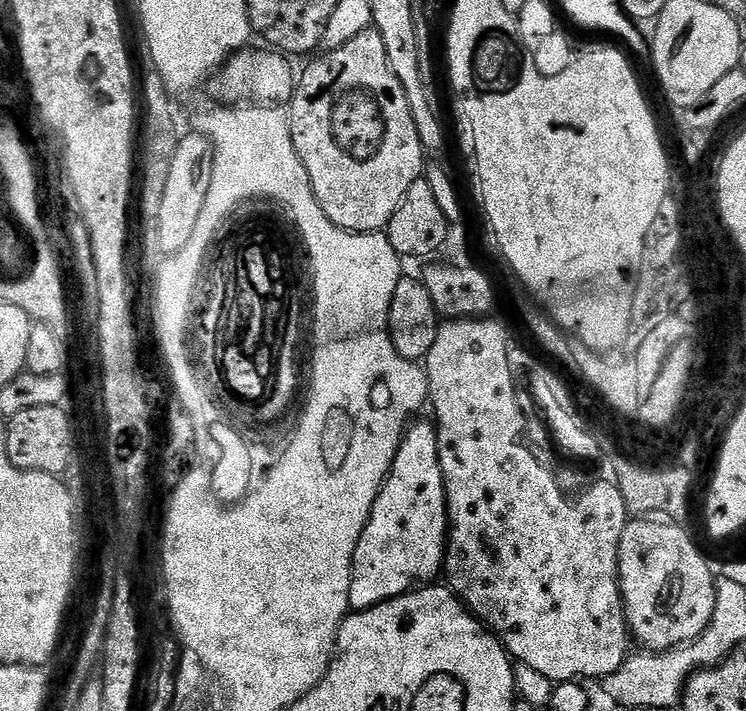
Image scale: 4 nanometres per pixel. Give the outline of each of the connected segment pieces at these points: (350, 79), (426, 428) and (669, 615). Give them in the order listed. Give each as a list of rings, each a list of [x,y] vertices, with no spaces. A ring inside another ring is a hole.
[[[368,27],[350,42],[332,51],[325,51],[323,55],[321,60],[314,61],[304,73],[300,72],[295,81],[295,92],[287,109],[294,150],[302,166],[306,166],[306,174],[310,178],[310,186],[314,190],[318,206],[322,206],[326,218],[330,218],[330,222],[334,222],[336,228],[342,228],[345,232],[383,233],[388,227],[390,218],[394,218],[394,210],[398,210],[402,198],[406,198],[406,190],[410,190],[410,186],[414,186],[414,182],[418,182],[425,175],[426,153],[418,138],[418,126],[414,126],[414,118],[410,114],[410,102],[406,102],[406,90],[402,90],[402,82],[398,82],[398,78],[390,70],[386,58],[386,46],[382,46],[382,38],[377,34],[375,27]]]
[[[413,423],[405,432],[402,442],[398,446],[398,454],[394,458],[391,470],[384,480],[383,486],[380,487],[378,498],[374,502],[374,506],[370,510],[370,518],[366,522],[366,526],[362,530],[362,538],[358,538],[358,546],[352,555],[352,573],[350,574],[350,602],[349,609],[352,612],[361,612],[362,610],[370,610],[374,606],[378,606],[387,600],[398,598],[402,594],[411,592],[421,586],[427,585],[437,575],[441,575],[444,566],[444,549],[448,547],[448,499],[446,498],[446,490],[444,489],[444,479],[442,478],[442,466],[438,458],[438,438],[436,437],[435,423],[428,424]]]
[[[632,518],[625,528],[619,529],[620,534],[620,593],[624,599],[624,617],[628,620],[628,627],[631,635],[641,645],[641,649],[649,652],[666,652],[669,648],[679,648],[682,644],[691,644],[704,633],[710,626],[710,622],[714,618],[714,610],[716,609],[716,586],[718,580],[712,576],[709,566],[709,557],[704,557],[700,553],[698,545],[692,541],[690,533],[676,522],[665,522],[660,518]]]

